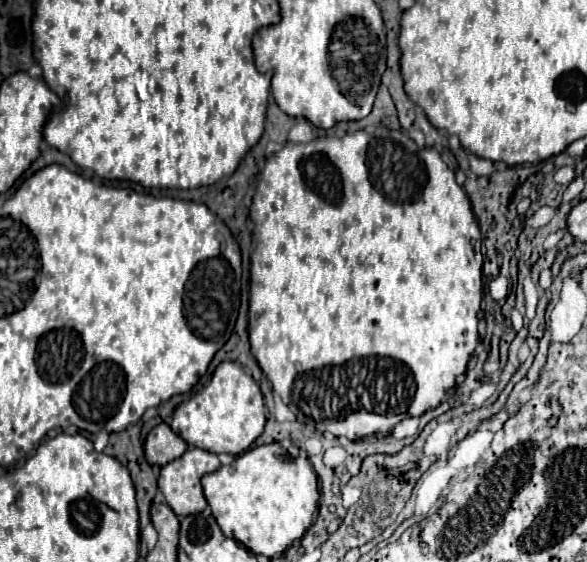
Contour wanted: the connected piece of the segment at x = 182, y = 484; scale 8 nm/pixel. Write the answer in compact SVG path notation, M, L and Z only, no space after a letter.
M191 447L187 449L179 459L167 463L165 467L161 467L161 475L159 475L159 489L165 495L167 505L175 511L177 517L187 517L187 515L195 515L201 513L207 507L205 495L203 495L203 487L201 487L201 477L205 473L213 473L221 467L219 457L215 453L207 453L203 449Z

